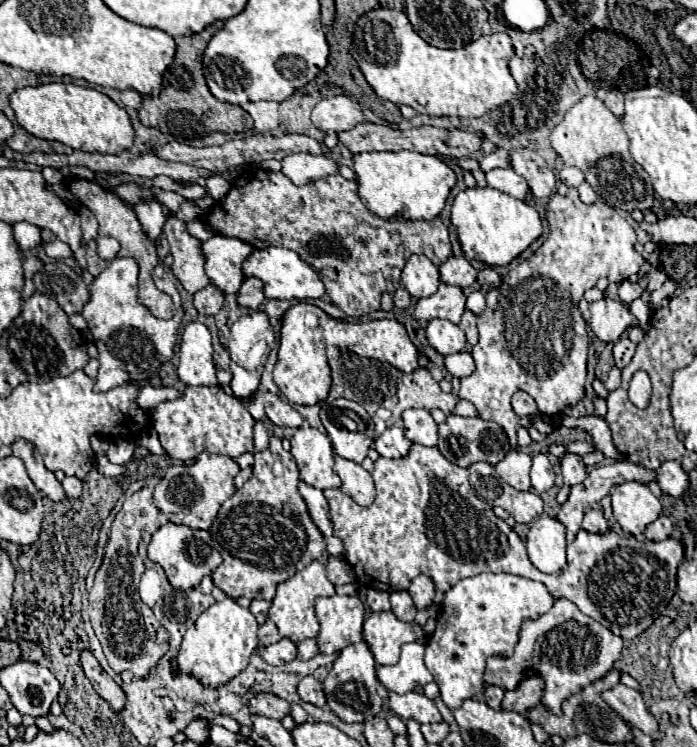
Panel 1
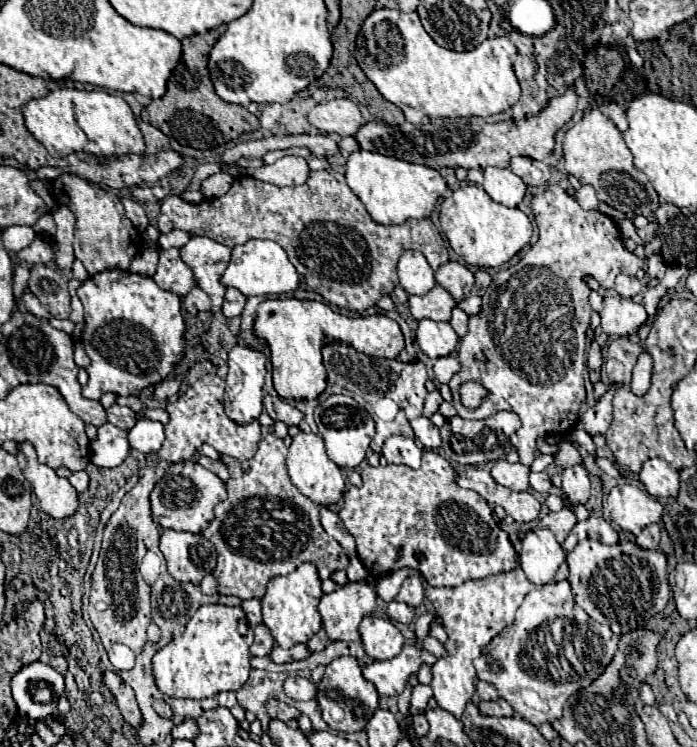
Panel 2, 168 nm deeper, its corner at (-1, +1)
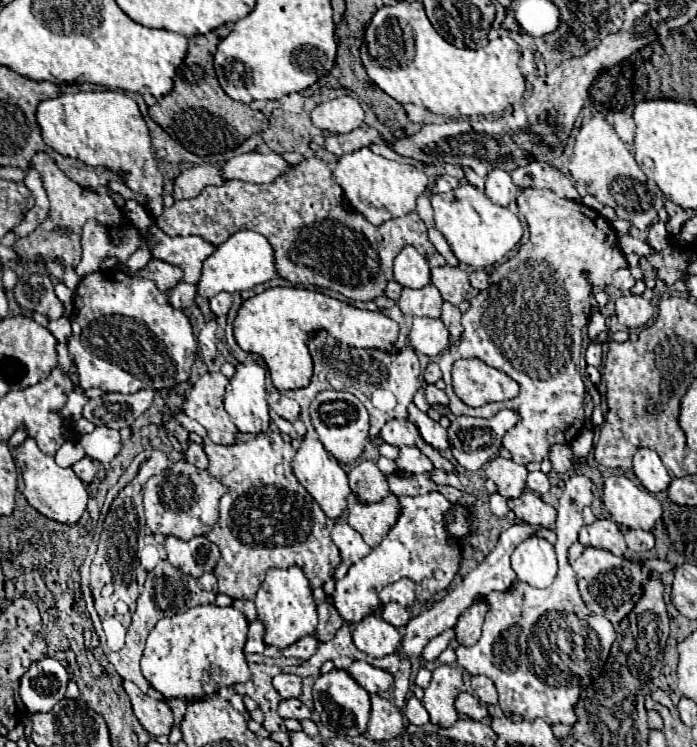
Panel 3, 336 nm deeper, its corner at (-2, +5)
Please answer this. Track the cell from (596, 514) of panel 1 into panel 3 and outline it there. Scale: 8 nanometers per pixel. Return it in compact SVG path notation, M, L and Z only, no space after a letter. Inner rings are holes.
M606 518L596 520L592 526L583 526L579 532L578 541L585 546L610 550L612 554L618 554L618 556L624 556L628 552L618 524Z

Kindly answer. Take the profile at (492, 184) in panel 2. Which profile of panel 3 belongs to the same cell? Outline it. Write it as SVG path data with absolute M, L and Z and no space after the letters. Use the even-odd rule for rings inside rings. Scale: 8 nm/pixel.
M494 168L486 176L486 196L498 206L508 206L512 200L516 200L518 188L514 186L508 172Z

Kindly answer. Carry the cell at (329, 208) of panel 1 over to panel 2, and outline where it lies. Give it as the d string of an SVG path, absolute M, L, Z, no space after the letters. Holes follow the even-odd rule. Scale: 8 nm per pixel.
M311 172L309 180L301 186L293 188L279 188L269 182L261 182L257 178L249 178L247 174L241 174L233 180L231 190L221 198L203 200L201 204L189 204L179 196L169 196L161 202L161 214L159 214L159 230L161 234L171 232L173 228L189 230L191 236L207 236L211 240L217 240L225 246L237 246L241 242L247 242L251 238L267 238L277 242L297 268L297 272L305 278L307 286L321 294L329 304L335 304L343 310L355 310L363 312L377 304L377 300L383 294L391 294L397 282L397 262L405 250L419 250L425 254L429 266L437 270L441 264L449 260L447 244L441 238L437 226L429 220L409 220L401 226L383 226L377 224L369 212L365 210L365 204L349 190L345 176L341 172Z

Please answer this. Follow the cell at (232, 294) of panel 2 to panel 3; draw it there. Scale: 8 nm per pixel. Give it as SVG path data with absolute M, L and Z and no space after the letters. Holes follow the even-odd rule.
M226 292L210 298L210 310L214 316L224 316L230 310L230 306L232 306L232 296Z

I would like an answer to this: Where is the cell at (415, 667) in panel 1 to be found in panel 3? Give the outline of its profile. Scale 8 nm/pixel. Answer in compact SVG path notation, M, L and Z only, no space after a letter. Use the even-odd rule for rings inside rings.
M354 660L346 672L368 692L368 694L384 694L388 688L392 688L394 678L392 674L370 666L368 662L358 662Z

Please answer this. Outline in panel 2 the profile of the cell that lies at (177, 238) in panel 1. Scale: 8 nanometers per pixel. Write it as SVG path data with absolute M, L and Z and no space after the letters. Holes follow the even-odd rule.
M179 248L161 250L159 266L157 266L153 280L163 290L171 290L171 292L181 294L181 296L189 294L189 290L195 286L193 270L189 270L189 266L185 266L185 262L181 260Z

